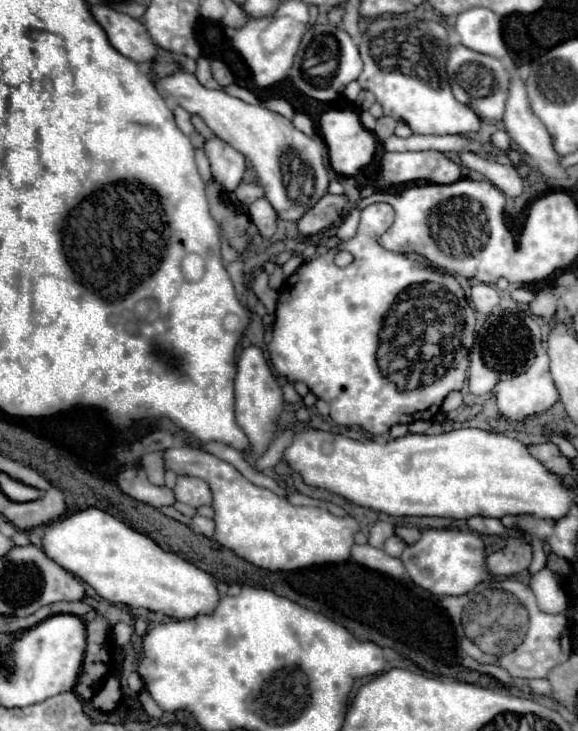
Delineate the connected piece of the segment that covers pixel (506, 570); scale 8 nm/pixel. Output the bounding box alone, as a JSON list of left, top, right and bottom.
[485,537,533,577]

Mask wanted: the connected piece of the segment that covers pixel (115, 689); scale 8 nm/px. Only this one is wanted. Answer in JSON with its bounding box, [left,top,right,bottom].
[91,677,121,711]

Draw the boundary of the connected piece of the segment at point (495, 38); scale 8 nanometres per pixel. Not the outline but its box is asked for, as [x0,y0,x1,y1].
[455,7,507,59]

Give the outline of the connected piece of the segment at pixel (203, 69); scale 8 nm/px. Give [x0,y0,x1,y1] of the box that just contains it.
[197,57,223,89]

